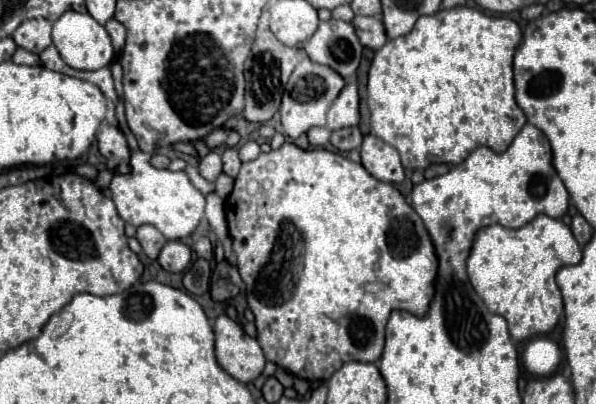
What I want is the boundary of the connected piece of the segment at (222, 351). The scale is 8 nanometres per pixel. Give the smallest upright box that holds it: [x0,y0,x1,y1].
[214,315,264,383]

